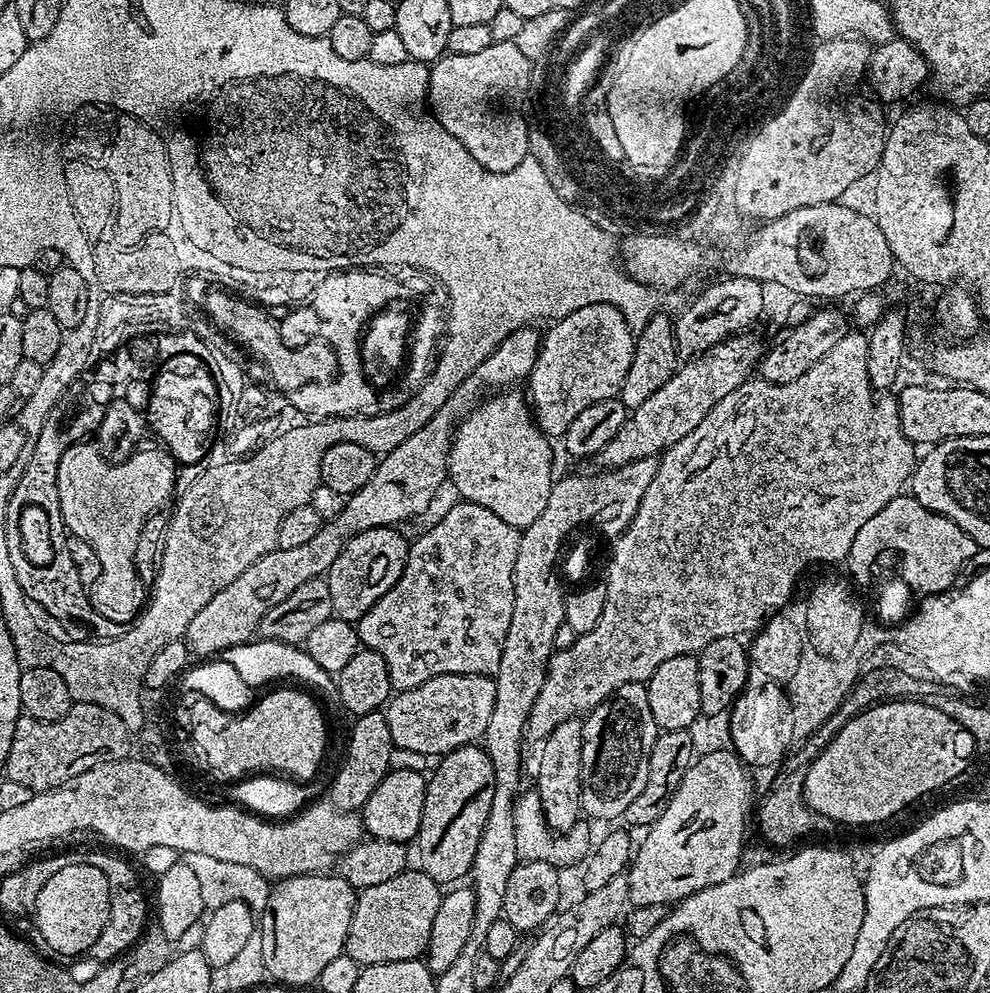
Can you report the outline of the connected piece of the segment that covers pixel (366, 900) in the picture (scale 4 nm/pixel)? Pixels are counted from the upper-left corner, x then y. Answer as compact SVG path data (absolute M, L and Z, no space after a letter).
M405 870L389 881L363 889L356 897L344 952L362 966L423 957L441 895L441 885L419 870Z

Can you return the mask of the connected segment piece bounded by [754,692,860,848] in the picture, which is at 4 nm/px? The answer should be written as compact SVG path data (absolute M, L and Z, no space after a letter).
M852 692L848 693L847 698L844 699L842 703L840 703L840 708L837 710L829 720L826 722L822 722L822 726L818 726L818 730L809 740L797 750L796 753L793 751L791 755L787 757L784 761L784 765L782 763L779 765L778 771L773 778L772 785L770 786L767 793L762 796L760 800L760 813L755 813L754 820L757 820L760 823L760 832L765 836L766 839L769 840L772 844L777 844L778 847L784 848L787 844L792 844L795 840L800 840L803 836L808 836L812 831L816 828L816 823L818 823L817 817L809 811L804 802L804 773L807 772L808 767L814 762L814 758L818 758L818 754L826 747L826 745L832 741L833 738L838 734L838 730L842 730L842 726L848 720L851 720L853 716L859 714L859 710L856 708L856 695Z

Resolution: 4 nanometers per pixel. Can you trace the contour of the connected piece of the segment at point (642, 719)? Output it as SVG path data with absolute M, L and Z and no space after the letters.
M623 684L616 693L587 713L582 742L580 810L585 817L612 820L623 817L626 806L646 786L650 750L658 729L650 714L648 690L644 684Z

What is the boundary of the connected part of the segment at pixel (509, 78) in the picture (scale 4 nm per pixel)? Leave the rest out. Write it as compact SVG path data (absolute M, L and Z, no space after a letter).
M494 42L479 54L445 54L431 65L431 111L437 122L474 154L474 162L486 170L509 172L529 159L528 120L523 108L532 68L533 61L524 57L515 42Z

